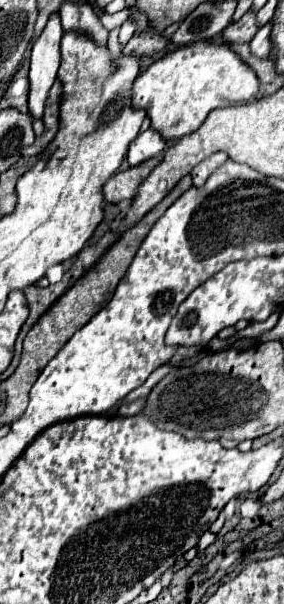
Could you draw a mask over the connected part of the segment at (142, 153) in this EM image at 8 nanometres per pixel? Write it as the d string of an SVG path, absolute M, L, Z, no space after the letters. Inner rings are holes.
M145 130L141 132L129 146L129 152L127 152L127 160L129 160L129 166L137 166L149 158L155 158L159 156L161 152L165 150L165 140L161 138L159 132L155 130Z

